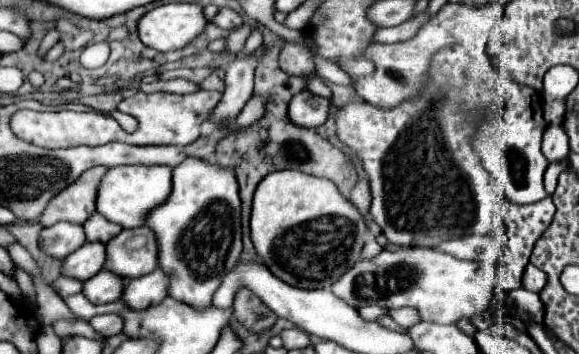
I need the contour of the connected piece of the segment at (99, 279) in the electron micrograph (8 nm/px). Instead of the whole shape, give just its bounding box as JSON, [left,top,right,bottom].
[82,269,122,303]

